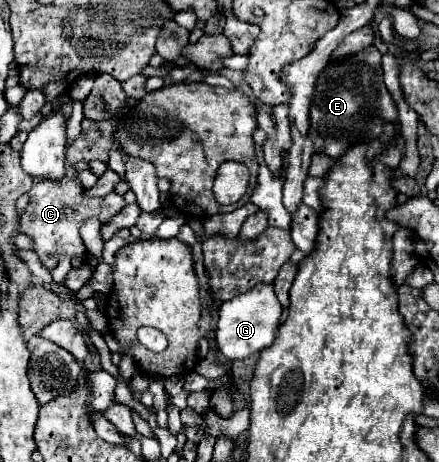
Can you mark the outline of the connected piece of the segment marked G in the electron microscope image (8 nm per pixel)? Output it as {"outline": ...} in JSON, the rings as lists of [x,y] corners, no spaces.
{"outline":[[[256,283],[250,291],[236,295],[230,301],[224,301],[220,305],[220,321],[216,329],[220,351],[232,361],[246,359],[252,353],[262,351],[264,347],[276,341],[280,329],[280,315],[282,315],[282,305],[274,293],[274,283]]]}

